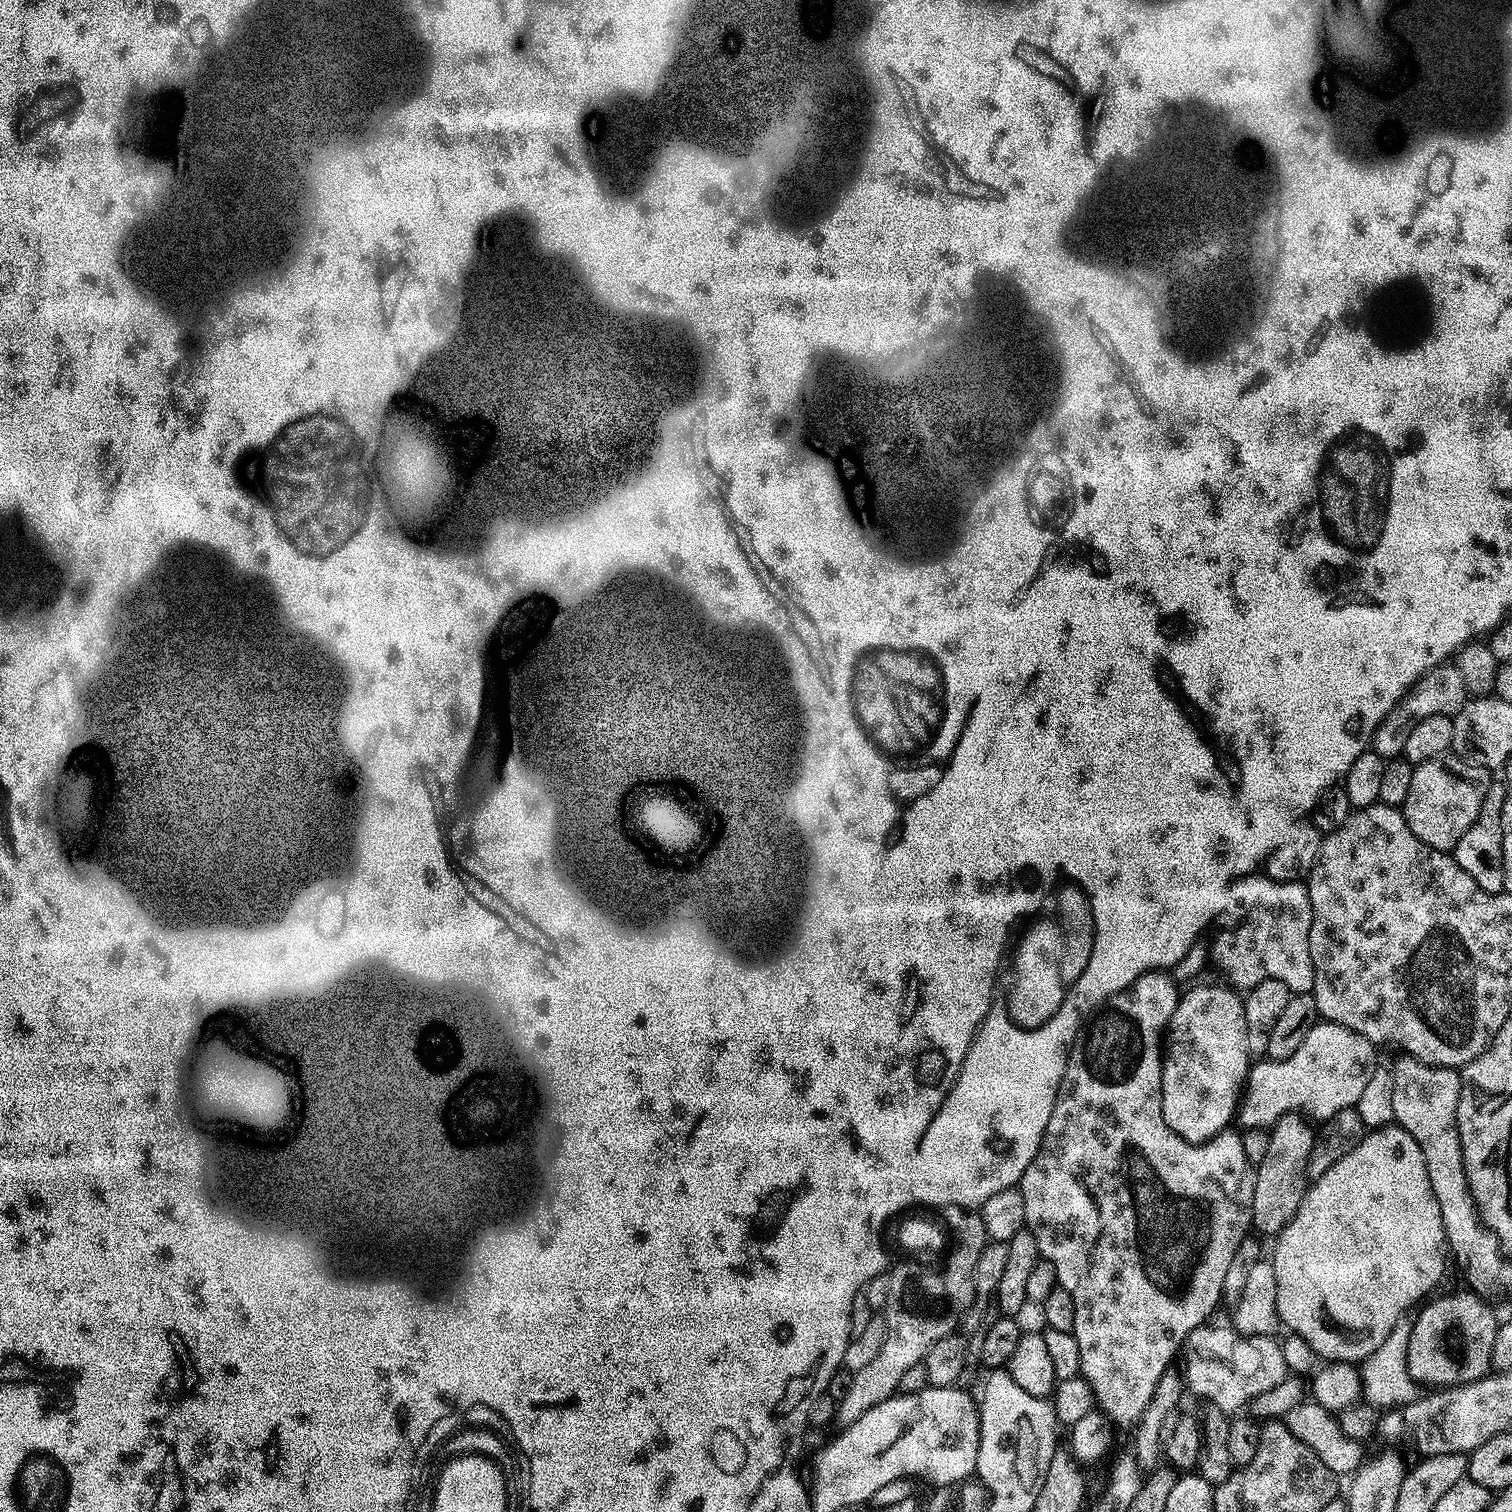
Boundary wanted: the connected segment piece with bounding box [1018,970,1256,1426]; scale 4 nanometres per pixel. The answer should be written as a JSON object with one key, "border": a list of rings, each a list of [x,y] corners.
{"border":[[[1167,971],[1143,972],[1130,987],[1115,992],[1095,1013],[1088,1037],[1079,1041],[1080,1048],[1078,1044],[1068,1053],[1068,1068],[1064,1072],[1059,1090],[1056,1091],[1056,1101],[1050,1110],[1050,1122],[1044,1124],[1040,1149],[1034,1162],[1026,1166],[1026,1174],[1022,1174],[1018,1185],[1025,1206],[1025,1225],[1034,1234],[1034,1242],[1038,1242],[1041,1257],[1048,1260],[1050,1266],[1054,1266],[1057,1285],[1070,1290],[1070,1298],[1074,1298],[1074,1326],[1071,1334],[1078,1342],[1080,1376],[1092,1387],[1099,1411],[1106,1413],[1118,1426],[1135,1425],[1142,1410],[1146,1410],[1146,1402],[1150,1402],[1150,1398],[1154,1396],[1154,1386],[1158,1384],[1158,1378],[1173,1365],[1171,1359],[1175,1354],[1177,1357],[1183,1349],[1184,1340],[1194,1329],[1211,1321],[1208,1319],[1211,1318],[1212,1311],[1222,1304],[1222,1282],[1226,1279],[1226,1269],[1230,1267],[1235,1251],[1252,1228],[1256,1169],[1246,1158],[1246,1150],[1242,1150],[1241,1133],[1225,1130],[1205,1144],[1191,1144],[1186,1142],[1186,1138],[1174,1134],[1174,1130],[1170,1130],[1170,1126],[1166,1126],[1164,1121],[1162,1037],[1181,995],[1176,980]]]}

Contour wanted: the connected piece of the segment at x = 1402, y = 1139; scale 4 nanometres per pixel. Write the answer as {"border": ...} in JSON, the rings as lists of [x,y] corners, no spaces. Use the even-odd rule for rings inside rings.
{"border":[[[1398,1126],[1369,1131],[1362,1138],[1362,1142],[1358,1142],[1358,1146],[1350,1150],[1350,1154],[1338,1158],[1338,1162],[1334,1162],[1334,1166],[1326,1170],[1326,1174],[1315,1177],[1309,1183],[1308,1191],[1304,1193],[1294,1218],[1290,1218],[1288,1225],[1275,1237],[1274,1243],[1276,1245],[1272,1248],[1270,1259],[1274,1270],[1274,1282],[1278,1286],[1278,1314],[1281,1325],[1285,1329],[1288,1328],[1287,1331],[1291,1335],[1306,1338],[1314,1354],[1318,1354],[1324,1362],[1356,1364],[1370,1354],[1374,1354],[1374,1350],[1378,1350],[1378,1346],[1382,1346],[1382,1342],[1390,1338],[1390,1330],[1394,1330],[1397,1322],[1405,1317],[1404,1312],[1412,1307],[1415,1309],[1429,1295],[1427,1292],[1444,1276],[1446,1241],[1442,1214],[1438,1206],[1438,1198],[1434,1198],[1430,1190],[1430,1174],[1426,1174],[1426,1162],[1422,1158],[1422,1150],[1418,1150],[1418,1142],[1414,1142],[1414,1138],[1410,1138],[1410,1134],[1406,1134],[1406,1130]]]}

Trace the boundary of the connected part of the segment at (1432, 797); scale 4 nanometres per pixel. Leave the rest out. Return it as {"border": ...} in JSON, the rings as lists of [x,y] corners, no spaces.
{"border":[[[1445,754],[1415,765],[1410,778],[1410,791],[1406,793],[1406,802],[1402,806],[1406,826],[1426,846],[1439,852],[1451,853],[1456,847],[1458,838],[1474,826],[1478,810],[1482,810],[1482,798],[1494,782],[1491,771],[1477,764],[1469,764],[1455,754]]]}

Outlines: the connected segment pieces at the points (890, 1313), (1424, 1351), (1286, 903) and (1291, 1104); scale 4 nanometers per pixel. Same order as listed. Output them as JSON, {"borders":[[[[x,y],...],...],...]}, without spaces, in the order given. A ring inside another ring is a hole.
{"borders":[[[[890,1280],[888,1303],[882,1312],[886,1322],[886,1342],[882,1342],[882,1350],[878,1350],[877,1356],[864,1369],[852,1373],[850,1390],[838,1400],[836,1406],[837,1425],[847,1426],[858,1422],[866,1410],[874,1410],[878,1402],[886,1402],[891,1396],[897,1395],[902,1374],[906,1374],[910,1366],[921,1363],[938,1338],[947,1336],[948,1316],[940,1316],[940,1320],[916,1320],[916,1316],[908,1316],[908,1312],[904,1312],[904,1304],[900,1304],[900,1292],[904,1292],[904,1288],[900,1288],[900,1280]]],[[[1463,1291],[1456,1292],[1453,1296],[1440,1296],[1437,1300],[1429,1299],[1415,1313],[1416,1320],[1411,1321],[1406,1360],[1410,1374],[1421,1385],[1469,1384],[1489,1375],[1490,1350],[1494,1346],[1498,1319],[1496,1320],[1495,1314],[1492,1313],[1491,1303],[1485,1302],[1471,1291]]],[[[1266,874],[1241,876],[1228,886],[1228,893],[1220,905],[1220,911],[1214,920],[1216,933],[1212,936],[1210,960],[1225,976],[1227,983],[1236,990],[1247,990],[1258,986],[1258,982],[1277,980],[1286,982],[1294,994],[1311,993],[1314,982],[1314,966],[1310,962],[1310,922],[1312,907],[1307,887],[1301,881],[1278,882]]],[[[1318,1022],[1290,1058],[1260,1058],[1249,1067],[1238,1105],[1239,1127],[1271,1129],[1288,1112],[1299,1112],[1313,1121],[1323,1122],[1338,1114],[1338,1110],[1355,1108],[1370,1074],[1378,1067],[1376,1052],[1377,1045],[1362,1034],[1341,1024]]]]}

